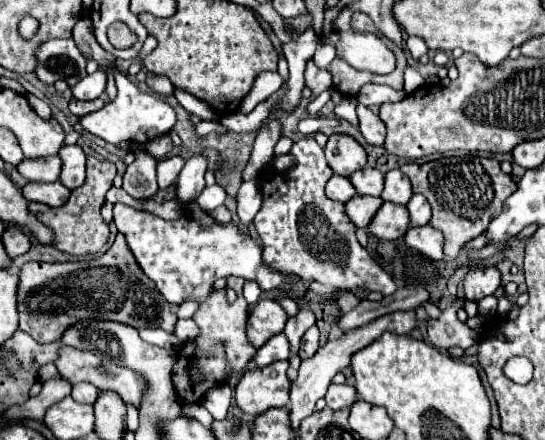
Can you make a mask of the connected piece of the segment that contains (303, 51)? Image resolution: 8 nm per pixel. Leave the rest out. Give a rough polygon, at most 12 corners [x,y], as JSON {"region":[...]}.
{"region":[[312,23],[282,43],[290,67],[288,93],[276,109],[292,111],[302,95],[306,59],[318,47]]}

